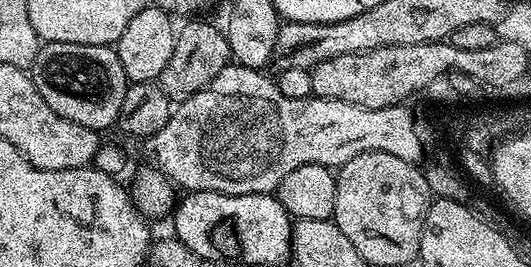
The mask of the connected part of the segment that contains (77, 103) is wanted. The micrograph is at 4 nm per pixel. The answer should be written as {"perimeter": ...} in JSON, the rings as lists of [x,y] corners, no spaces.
{"perimeter":[[[44,42],[40,52],[30,66],[32,81],[36,83],[38,94],[46,98],[46,106],[78,126],[86,126],[103,133],[117,123],[122,110],[122,98],[126,98],[129,80],[118,62],[115,47],[103,44],[75,44],[74,42]]]}

